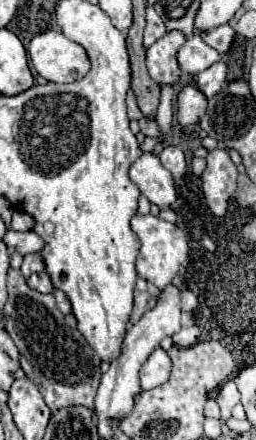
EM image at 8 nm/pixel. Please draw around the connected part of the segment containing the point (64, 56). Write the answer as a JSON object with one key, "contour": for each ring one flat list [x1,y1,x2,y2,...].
{"contour":[[59,31,35,35,29,43,29,55,35,71,53,83,79,81,91,69,87,51]]}

